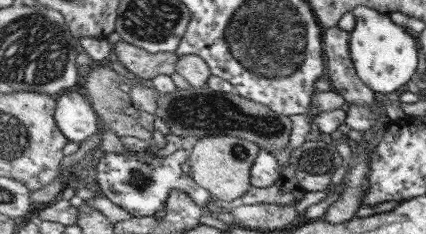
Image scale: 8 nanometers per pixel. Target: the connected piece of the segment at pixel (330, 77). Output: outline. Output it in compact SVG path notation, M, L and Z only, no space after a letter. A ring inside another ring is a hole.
M337 26L328 27L324 34L326 68L324 76L330 88L338 93L346 105L373 107L374 92L370 90L355 73L348 50L348 33Z

